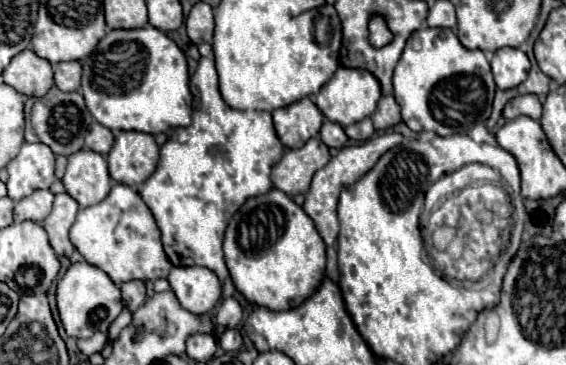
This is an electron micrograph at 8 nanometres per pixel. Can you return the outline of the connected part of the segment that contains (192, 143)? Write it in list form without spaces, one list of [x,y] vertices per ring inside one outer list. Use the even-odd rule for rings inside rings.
[[[200,58],[198,70],[190,78],[192,92],[192,124],[186,128],[170,130],[166,144],[160,148],[160,162],[156,172],[142,184],[140,198],[146,202],[154,220],[162,232],[162,246],[168,260],[174,266],[204,266],[212,270],[220,282],[228,278],[228,268],[224,264],[222,240],[224,230],[232,214],[248,200],[272,190],[270,170],[284,156],[286,146],[278,140],[274,132],[274,122],[270,112],[258,110],[234,110],[226,106],[218,92],[218,74],[210,58]]]

